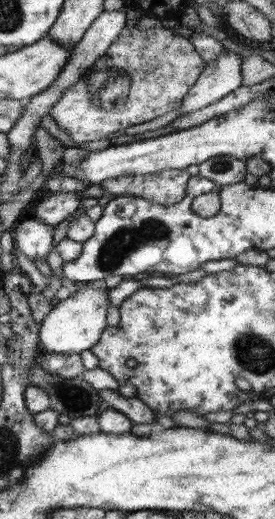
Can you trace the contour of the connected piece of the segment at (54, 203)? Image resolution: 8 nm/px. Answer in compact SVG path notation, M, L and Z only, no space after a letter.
M47 192L39 197L39 204L33 217L43 221L45 225L49 225L53 229L81 208L81 199L81 195L75 192Z

